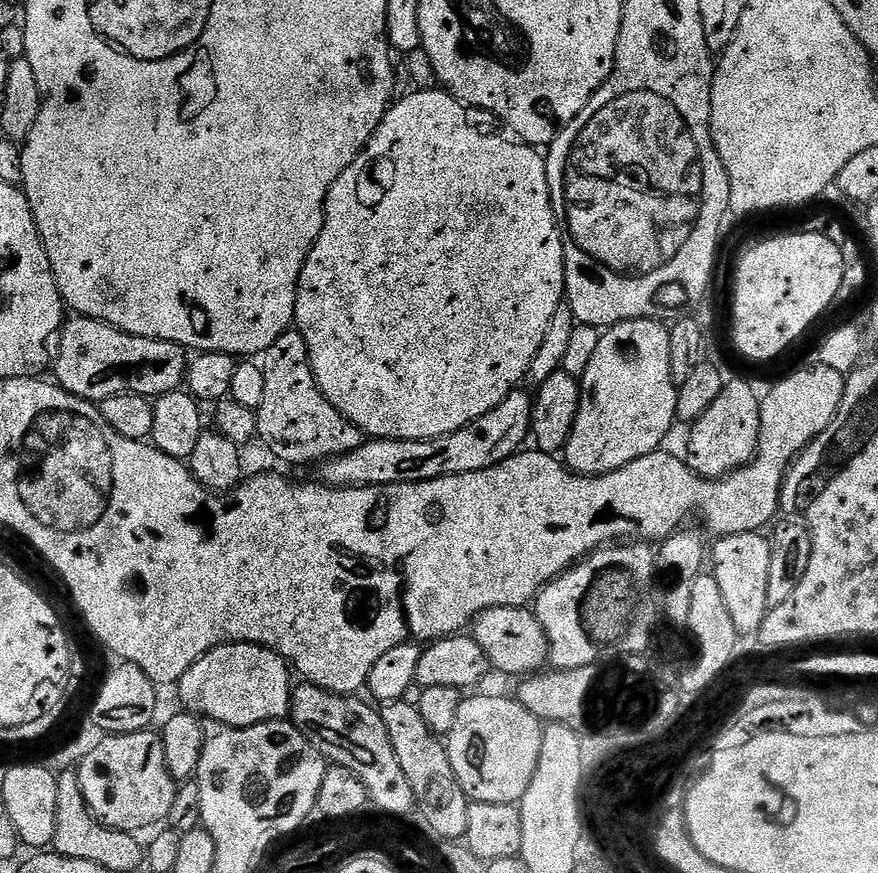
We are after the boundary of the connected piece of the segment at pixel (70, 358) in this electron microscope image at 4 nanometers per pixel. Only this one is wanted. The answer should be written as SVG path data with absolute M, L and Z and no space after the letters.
M77 315L72 319L59 333L60 349L54 352L55 383L70 394L93 402L127 392L155 398L175 392L185 383L190 356L181 344L131 336L89 316Z

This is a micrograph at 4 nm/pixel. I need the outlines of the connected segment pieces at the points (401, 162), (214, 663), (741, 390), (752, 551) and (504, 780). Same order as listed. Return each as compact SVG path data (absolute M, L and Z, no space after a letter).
M412 90L409 96L402 96L389 107L378 130L370 138L368 145L358 154L355 162L342 173L338 182L334 182L334 186L330 186L330 194L326 198L324 207L324 225L306 258L306 266L302 266L302 274L296 291L294 328L295 331L302 334L302 338L306 342L312 373L322 394L326 394L326 398L330 402L330 406L334 406L334 410L338 410L354 426L363 430L365 437L378 440L433 440L439 436L449 436L470 426L475 420L482 418L482 414L490 414L490 410L494 410L510 393L521 387L522 381L527 377L530 362L534 362L534 358L538 354L538 346L542 346L542 338L546 338L546 330L565 299L564 237L560 234L560 225L557 224L556 215L552 209L552 195L548 185L548 165L545 157L541 153L540 156L536 153L539 151L535 147L523 142L513 142L511 139L503 140L500 136L487 136L486 133L479 132L468 121L469 109L447 90Z
M223 644L207 652L186 674L182 674L178 691L185 709L205 721L217 720L231 728L249 728L271 720L283 720L292 710L294 672L287 660L260 644Z
M729 379L710 410L691 425L686 455L688 467L705 480L719 480L721 476L745 468L758 450L761 403L761 393L756 393L746 381Z
M747 532L719 537L714 543L712 575L721 587L722 598L739 637L759 635L762 622L768 614L767 587L770 576L771 541L763 533Z
M472 694L469 698L461 699L458 706L458 715L454 717L454 726L449 730L446 737L446 747L448 757L450 758L450 766L454 766L454 774L458 778L458 782L462 786L462 790L468 795L469 801L472 802L490 802L491 804L516 804L524 795L530 786L530 782L534 778L534 770L540 761L540 751L542 750L542 738L544 737L544 728L542 721L534 714L530 714L530 710L526 710L515 698L508 700L504 696L476 696L480 694Z

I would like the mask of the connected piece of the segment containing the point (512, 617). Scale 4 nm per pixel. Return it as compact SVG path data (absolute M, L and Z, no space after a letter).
M531 607L491 608L474 621L474 638L486 654L489 665L508 676L527 678L539 673L548 660L548 639L539 615Z

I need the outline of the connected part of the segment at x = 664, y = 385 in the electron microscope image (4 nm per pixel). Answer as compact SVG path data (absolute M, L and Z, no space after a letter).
M627 320L621 324L616 324L613 328L607 329L601 335L598 342L598 350L594 354L594 358L590 361L590 366L586 366L586 374L579 377L580 386L580 405L578 406L578 414L574 422L574 430L570 434L568 444L564 447L562 460L567 467L573 472L582 476L601 476L607 472L618 470L622 466L630 466L630 462L634 462L638 458L646 458L646 454L657 451L661 447L660 444L668 436L672 424L677 423L676 419L676 394L678 386L674 382L674 378L670 374L670 334L668 333L669 325L658 320Z

